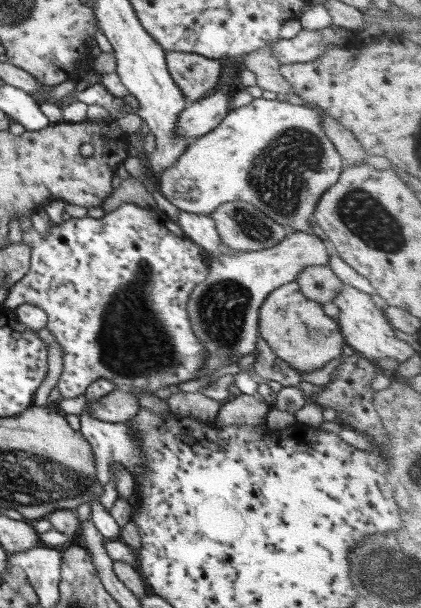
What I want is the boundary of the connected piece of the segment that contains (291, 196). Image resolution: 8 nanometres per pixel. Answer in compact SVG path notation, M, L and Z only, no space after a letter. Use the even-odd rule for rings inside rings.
M265 95L258 99L253 99L248 105L228 111L226 118L212 131L206 133L202 137L191 140L187 144L186 151L178 158L177 163L165 169L162 173L156 175L156 183L159 185L159 192L166 197L170 203L173 203L182 211L188 213L211 215L211 213L223 203L245 201L254 204L258 209L262 210L269 218L274 219L277 224L290 225L298 232L310 233L310 217L313 215L316 204L319 202L321 196L326 193L333 184L338 182L340 174L344 168L344 161L337 153L337 149L332 146L330 138L326 135L324 127L322 127L322 117L305 103L291 100L286 102L283 98L274 97L272 95Z

